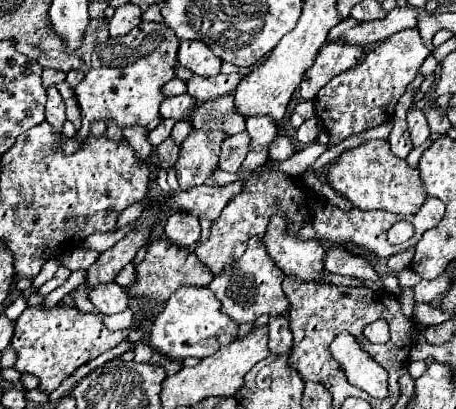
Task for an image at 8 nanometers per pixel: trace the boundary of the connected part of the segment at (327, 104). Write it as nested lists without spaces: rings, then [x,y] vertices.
[[[416,27],[404,29],[372,47],[372,51],[368,51],[358,65],[328,81],[328,85],[322,87],[314,99],[316,117],[322,121],[324,129],[330,135],[328,147],[342,143],[350,135],[358,135],[366,129],[392,121],[398,99],[416,79],[418,69],[428,55],[430,49],[424,45],[420,31]]]

